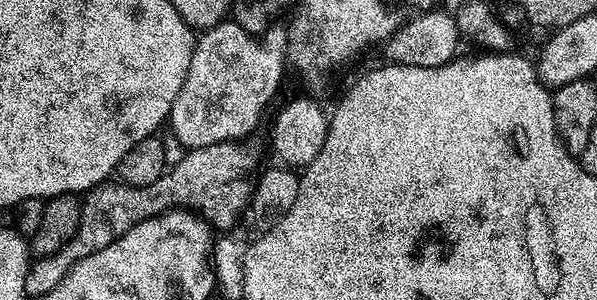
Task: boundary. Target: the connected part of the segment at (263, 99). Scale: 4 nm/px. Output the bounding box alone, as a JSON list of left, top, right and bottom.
[168,18,284,149]

